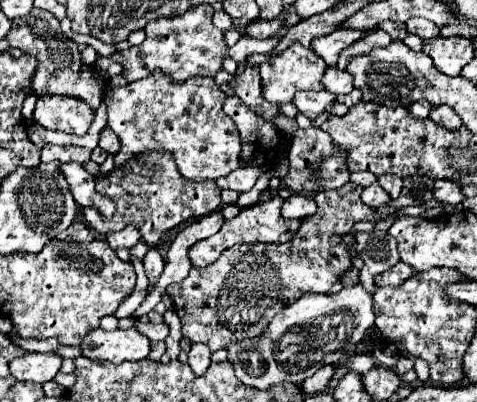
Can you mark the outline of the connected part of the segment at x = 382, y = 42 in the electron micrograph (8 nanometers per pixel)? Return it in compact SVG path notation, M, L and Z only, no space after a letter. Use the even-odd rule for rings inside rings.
M368 31L368 35L366 35L362 41L354 43L354 45L350 45L348 49L342 51L342 55L340 55L340 59L338 59L338 67L340 67L340 69L346 69L348 57L366 55L366 53L370 53L370 51L376 49L376 47L388 47L390 41L392 41L392 39L390 39L384 31Z

